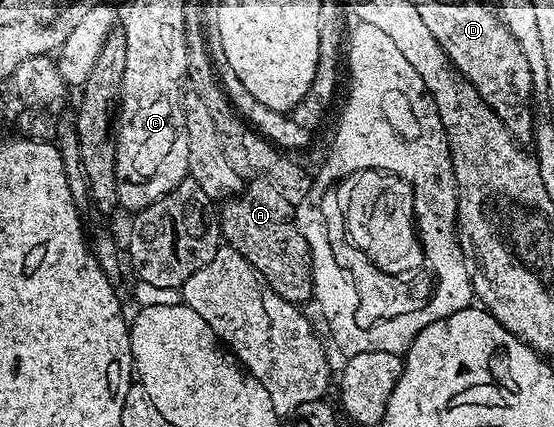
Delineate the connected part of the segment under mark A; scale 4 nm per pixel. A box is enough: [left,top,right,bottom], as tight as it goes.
[219,178,313,305]

